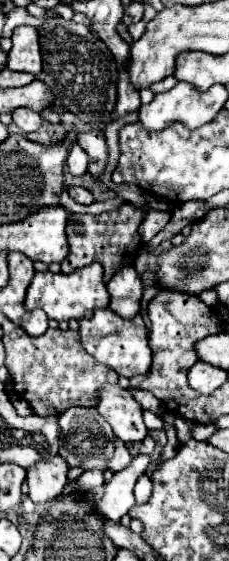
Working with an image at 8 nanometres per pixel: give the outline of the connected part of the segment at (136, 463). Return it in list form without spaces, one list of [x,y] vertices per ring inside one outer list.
[[[139,454],[131,460],[131,464],[113,474],[113,478],[105,486],[105,494],[97,504],[97,510],[113,522],[121,522],[121,518],[135,506],[133,486],[137,478],[147,470],[149,456]]]

